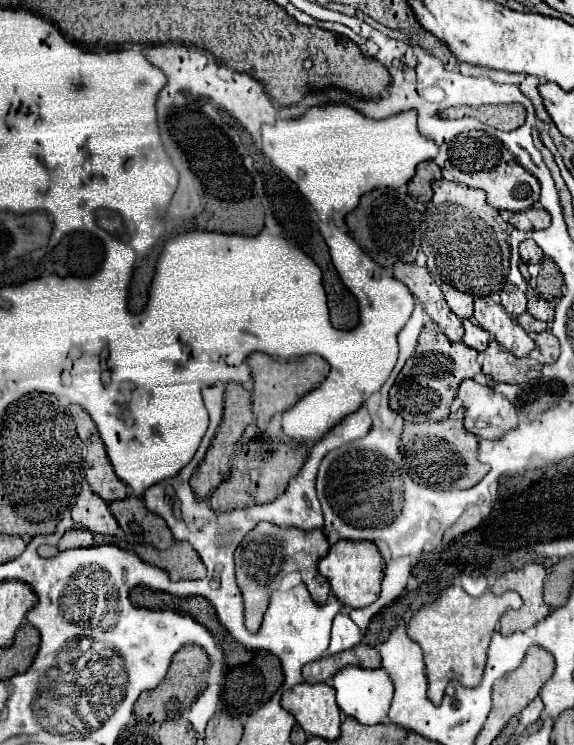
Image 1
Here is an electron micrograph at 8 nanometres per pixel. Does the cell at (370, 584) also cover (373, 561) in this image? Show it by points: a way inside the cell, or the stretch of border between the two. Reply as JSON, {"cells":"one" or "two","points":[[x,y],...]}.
{"cells":"one","points":[[371,573]]}

